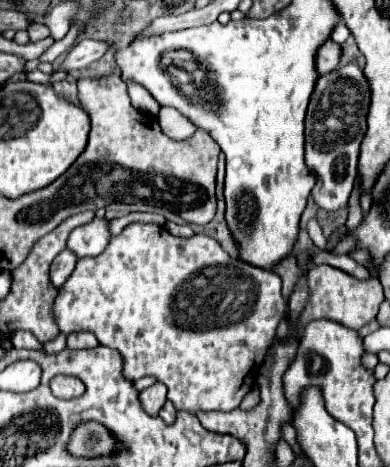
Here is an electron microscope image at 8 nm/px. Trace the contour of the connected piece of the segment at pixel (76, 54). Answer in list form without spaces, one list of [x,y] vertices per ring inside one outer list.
[[[84,38],[82,42],[78,42],[64,58],[64,62],[60,64],[58,70],[82,70],[88,68],[92,62],[100,60],[106,50],[110,48],[110,42],[106,40],[90,40]]]

